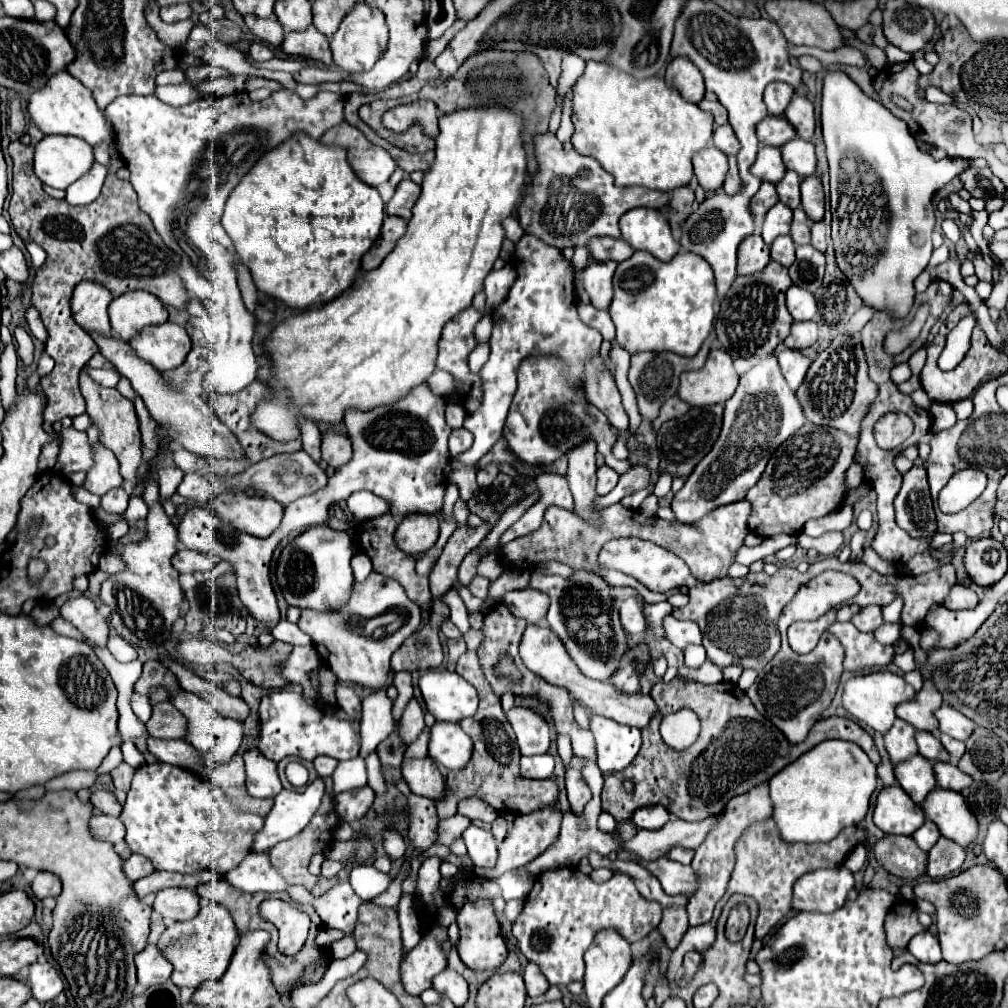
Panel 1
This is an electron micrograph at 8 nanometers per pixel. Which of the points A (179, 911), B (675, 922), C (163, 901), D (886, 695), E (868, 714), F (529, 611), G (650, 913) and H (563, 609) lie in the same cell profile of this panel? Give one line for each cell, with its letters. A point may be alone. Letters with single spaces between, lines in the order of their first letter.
A C
B
D E
F
G
H

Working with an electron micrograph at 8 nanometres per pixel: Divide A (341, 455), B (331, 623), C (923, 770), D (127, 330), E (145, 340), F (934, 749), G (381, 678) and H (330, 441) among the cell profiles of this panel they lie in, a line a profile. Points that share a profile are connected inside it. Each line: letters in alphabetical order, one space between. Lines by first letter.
A H
B G
C
D
E
F

